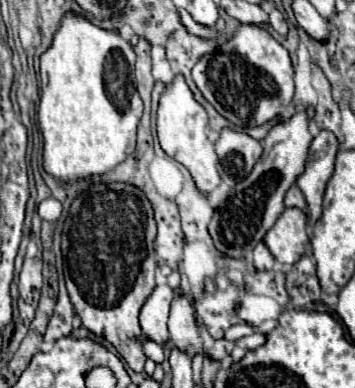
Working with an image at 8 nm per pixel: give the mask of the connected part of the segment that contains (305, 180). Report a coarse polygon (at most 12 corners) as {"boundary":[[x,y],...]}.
{"boundary":[[320,131],[296,179],[308,203],[308,225],[322,215],[322,195],[334,173],[338,139]]}

